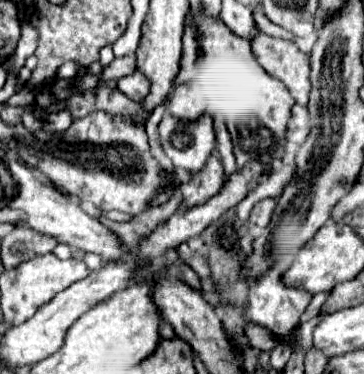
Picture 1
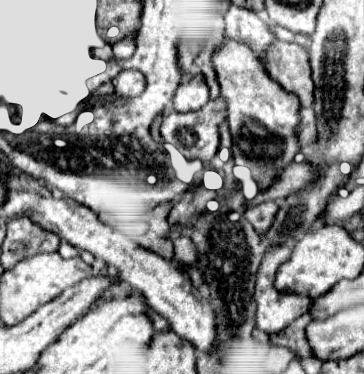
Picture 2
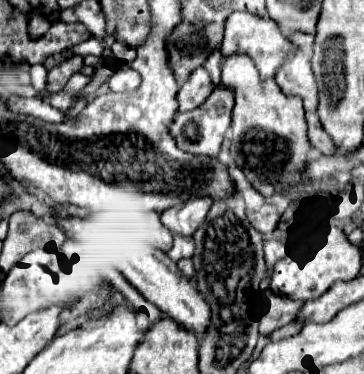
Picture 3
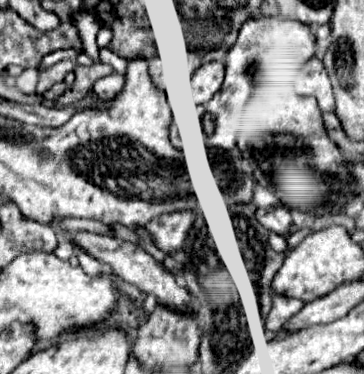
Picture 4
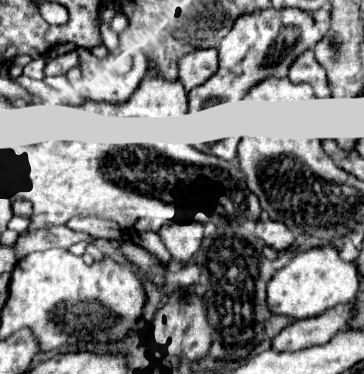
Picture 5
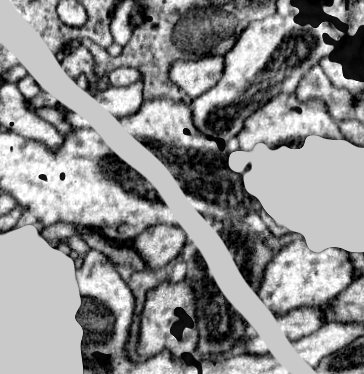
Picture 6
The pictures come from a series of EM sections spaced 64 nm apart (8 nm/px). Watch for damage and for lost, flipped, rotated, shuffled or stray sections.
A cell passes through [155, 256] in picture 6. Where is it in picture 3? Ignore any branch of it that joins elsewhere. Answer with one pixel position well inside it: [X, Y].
[183, 221]

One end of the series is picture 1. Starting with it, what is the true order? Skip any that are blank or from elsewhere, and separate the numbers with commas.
1, 2, 3, 4, 5, 6

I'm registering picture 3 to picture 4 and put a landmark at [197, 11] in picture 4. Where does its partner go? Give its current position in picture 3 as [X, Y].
[185, 15]

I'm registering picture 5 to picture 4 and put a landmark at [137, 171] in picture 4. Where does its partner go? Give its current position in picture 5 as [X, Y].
[154, 174]

